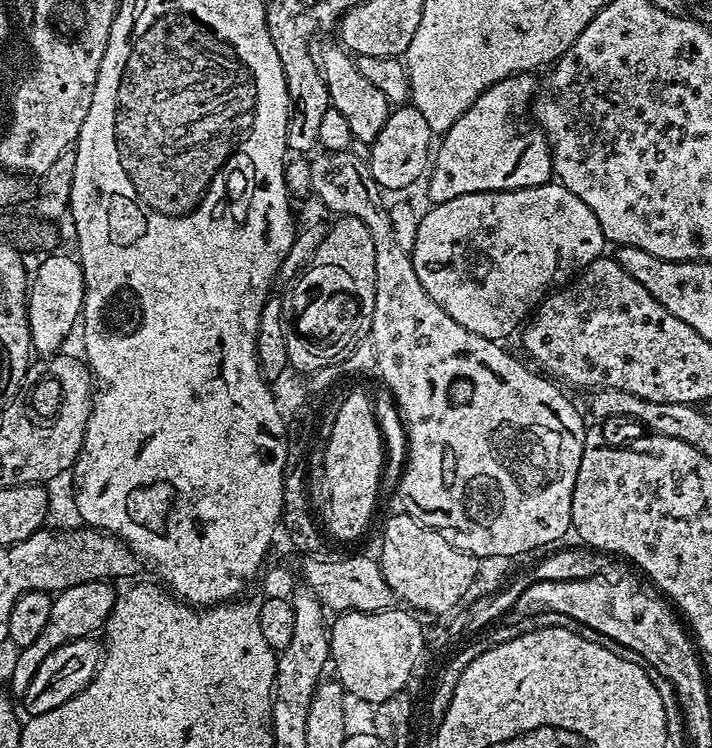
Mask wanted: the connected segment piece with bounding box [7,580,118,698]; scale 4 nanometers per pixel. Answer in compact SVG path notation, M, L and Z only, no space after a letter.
M87 580L55 593L50 606L50 618L46 621L42 634L38 634L38 638L34 638L34 642L30 646L19 649L15 653L16 661L12 664L12 677L8 680L9 686L7 685L13 697L23 697L26 686L30 686L34 674L38 674L38 666L42 666L42 662L46 662L46 658L50 654L54 654L54 650L58 650L58 646L62 646L66 642L95 637L103 629L104 625L108 623L118 599L118 592L115 592L111 588L112 586L106 580Z

